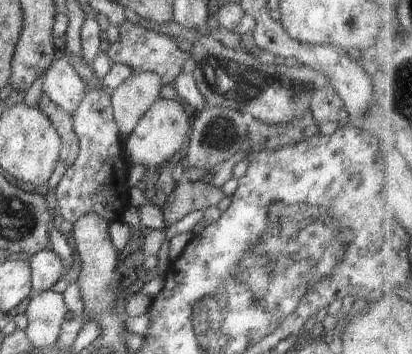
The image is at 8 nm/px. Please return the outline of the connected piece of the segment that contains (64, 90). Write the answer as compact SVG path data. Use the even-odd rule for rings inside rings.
M57 54L45 72L42 77L44 95L66 113L76 111L84 99L86 84L68 63L65 55Z

